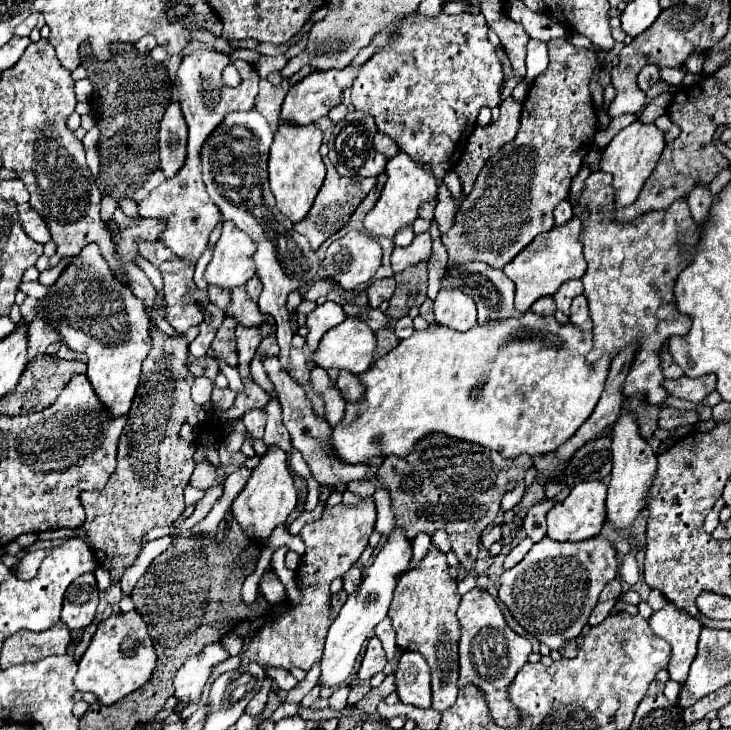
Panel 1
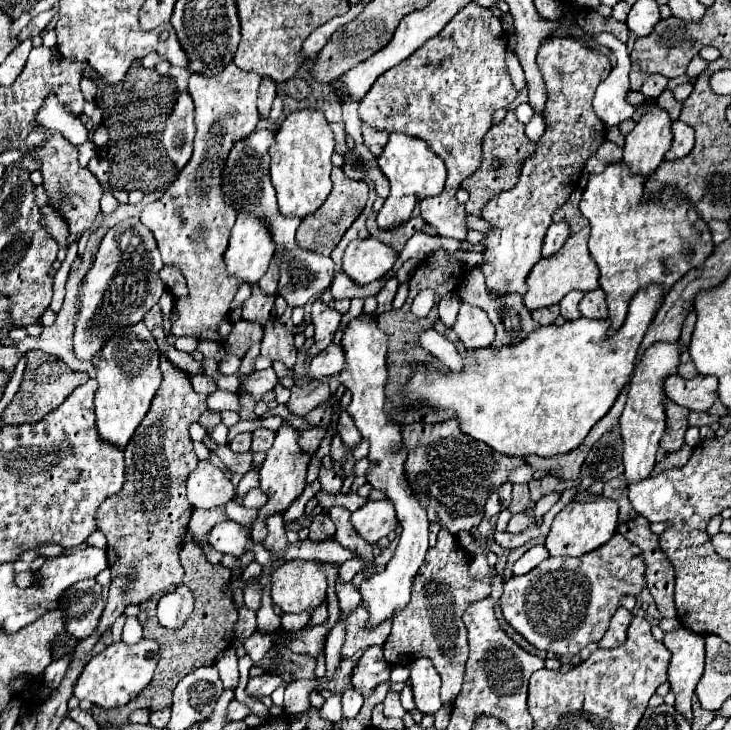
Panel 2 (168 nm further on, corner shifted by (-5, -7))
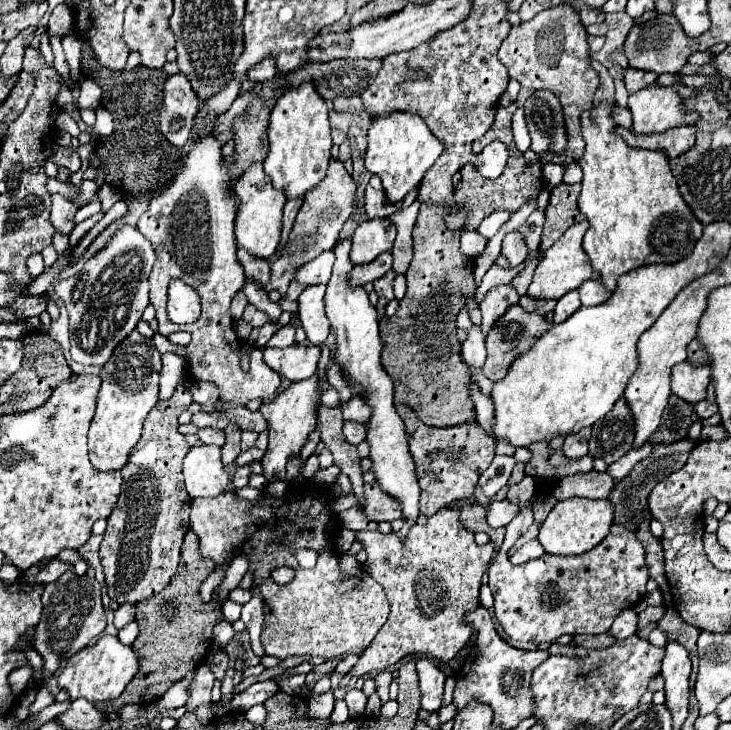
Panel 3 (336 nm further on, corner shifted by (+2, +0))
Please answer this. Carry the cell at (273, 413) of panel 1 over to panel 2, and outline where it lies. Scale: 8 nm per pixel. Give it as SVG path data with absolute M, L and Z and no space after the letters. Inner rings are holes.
M324 465L318 471L318 481L322 485L322 491L328 495L338 495L342 489L342 479L332 469L326 469Z

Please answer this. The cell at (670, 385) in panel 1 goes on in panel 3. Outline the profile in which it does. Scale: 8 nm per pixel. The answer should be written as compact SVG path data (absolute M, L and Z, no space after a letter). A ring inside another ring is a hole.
M681 362L671 372L671 388L673 394L683 398L689 404L697 404L707 396L707 386L711 382L709 366Z

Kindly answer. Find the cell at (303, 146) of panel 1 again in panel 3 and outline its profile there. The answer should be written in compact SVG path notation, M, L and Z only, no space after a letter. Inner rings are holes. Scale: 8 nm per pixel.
M303 82L301 86L289 88L289 92L285 92L283 98L277 100L271 112L269 144L271 150L263 166L273 180L273 186L285 190L287 198L303 196L307 190L311 190L325 178L333 142L331 142L327 104L319 96L313 82Z

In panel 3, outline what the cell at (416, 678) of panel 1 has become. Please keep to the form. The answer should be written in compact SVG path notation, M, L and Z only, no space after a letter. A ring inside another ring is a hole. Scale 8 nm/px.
M427 658L417 660L417 674L421 686L421 706L427 712L437 712L443 702L443 684L447 676Z

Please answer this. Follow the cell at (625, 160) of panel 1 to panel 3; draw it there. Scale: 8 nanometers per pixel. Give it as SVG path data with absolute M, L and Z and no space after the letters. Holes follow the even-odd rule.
M651 84L651 86L631 94L629 96L629 110L633 114L633 132L635 134L657 134L657 132L665 132L665 130L679 126L679 124L695 124L699 120L697 112L685 110L683 100L675 92L673 86L659 86L659 84Z

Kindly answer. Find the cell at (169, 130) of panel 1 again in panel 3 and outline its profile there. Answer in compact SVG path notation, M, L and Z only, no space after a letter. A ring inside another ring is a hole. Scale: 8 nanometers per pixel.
M179 72L167 78L163 90L163 104L159 110L159 128L163 136L177 148L183 148L191 136L195 114L199 112L199 98L193 94L189 80Z

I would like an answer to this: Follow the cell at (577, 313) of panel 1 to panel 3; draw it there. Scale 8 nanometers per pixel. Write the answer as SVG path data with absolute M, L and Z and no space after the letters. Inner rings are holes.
M587 280L587 282L583 282L581 288L579 288L579 294L581 294L583 306L603 304L611 296L611 292L603 286L601 280Z

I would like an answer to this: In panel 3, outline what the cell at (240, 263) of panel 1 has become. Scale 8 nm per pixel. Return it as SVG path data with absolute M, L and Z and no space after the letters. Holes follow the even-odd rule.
M255 164L251 170L247 170L245 176L237 180L235 192L241 200L241 208L235 220L237 246L245 248L253 256L269 258L277 250L281 240L281 218L283 218L283 206L287 202L285 192L273 188L271 178L265 174L263 164Z

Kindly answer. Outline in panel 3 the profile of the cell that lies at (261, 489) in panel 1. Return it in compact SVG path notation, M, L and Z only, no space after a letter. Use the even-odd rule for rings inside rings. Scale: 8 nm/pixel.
M313 374L307 380L293 382L287 390L279 392L271 400L273 418L269 418L269 448L265 452L265 458L261 460L265 468L267 480L283 480L287 462L301 452L309 432L315 430L317 424L317 406L319 406L319 374Z

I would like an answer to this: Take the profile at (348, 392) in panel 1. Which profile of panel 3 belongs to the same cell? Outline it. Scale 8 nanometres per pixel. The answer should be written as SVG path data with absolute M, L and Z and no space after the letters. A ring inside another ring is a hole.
M349 238L339 240L335 244L333 274L325 292L325 312L327 318L331 320L331 328L337 334L335 362L349 378L353 378L355 384L365 386L361 396L373 408L371 422L367 424L367 442L371 444L371 460L373 460L371 470L375 472L381 488L401 502L405 520L415 522L419 516L419 494L421 494L415 474L415 462L409 454L405 426L401 424L401 418L393 408L393 382L385 374L385 370L381 370L381 340L379 340L377 312L369 304L367 292L361 286L351 286L349 282L349 272L353 270L353 262L349 260L349 248L351 248Z

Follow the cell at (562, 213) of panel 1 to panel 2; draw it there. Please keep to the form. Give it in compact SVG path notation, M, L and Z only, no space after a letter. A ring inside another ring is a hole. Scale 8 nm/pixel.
M556 221L550 225L548 233L546 233L546 239L544 239L544 245L542 245L542 255L548 257L548 255L554 255L564 243L566 239L570 237L570 225L568 221Z

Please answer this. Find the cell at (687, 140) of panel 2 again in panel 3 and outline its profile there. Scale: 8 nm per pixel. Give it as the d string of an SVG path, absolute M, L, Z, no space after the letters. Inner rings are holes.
M677 126L677 128L665 130L661 134L637 136L633 140L633 146L665 150L665 154L669 158L677 158L677 156L685 154L693 144L695 144L695 126Z

